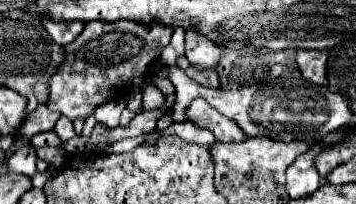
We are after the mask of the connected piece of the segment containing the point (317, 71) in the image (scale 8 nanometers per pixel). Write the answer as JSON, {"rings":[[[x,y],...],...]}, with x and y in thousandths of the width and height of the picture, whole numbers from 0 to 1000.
{"rings":[[[840,240],[829,289],[846,338],[851,387],[890,407],[890,417],[913,417],[913,309],[919,309],[913,240],[890,240],[890,250],[846,250]]]}

